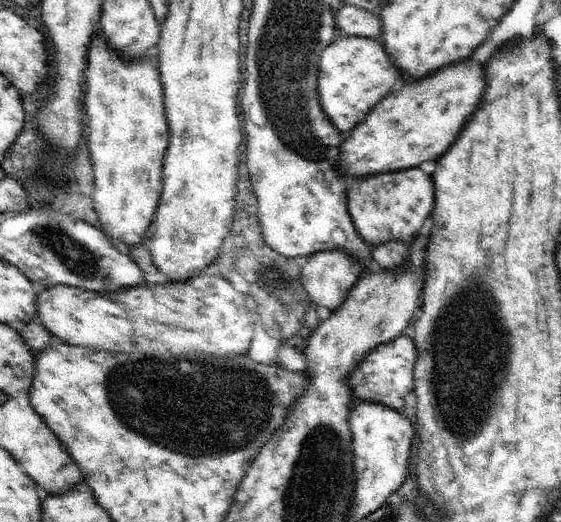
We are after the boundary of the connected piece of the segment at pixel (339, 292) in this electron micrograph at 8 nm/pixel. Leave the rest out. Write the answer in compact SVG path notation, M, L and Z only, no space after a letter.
M326 250L326 252L316 252L307 258L299 280L307 292L308 302L316 306L325 306L334 312L340 308L340 304L344 304L348 292L363 274L363 270L362 260L354 260L354 256L350 256L346 250Z

